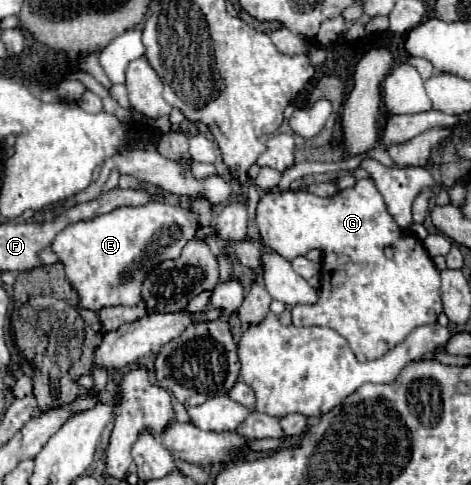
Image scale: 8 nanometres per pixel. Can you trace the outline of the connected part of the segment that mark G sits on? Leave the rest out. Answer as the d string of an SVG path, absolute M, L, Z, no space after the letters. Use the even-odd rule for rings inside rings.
M358 180L354 188L342 190L332 198L318 198L306 190L264 192L258 202L256 222L260 236L268 248L280 256L292 260L314 248L324 252L324 270L320 272L320 296L316 304L294 306L292 320L296 326L326 326L346 338L350 350L360 362L376 360L384 356L394 344L400 344L420 324L434 324L442 312L440 296L440 272L424 250L422 242L394 224L394 218L386 212L386 204L372 180ZM392 246L394 256L386 258L384 248Z

